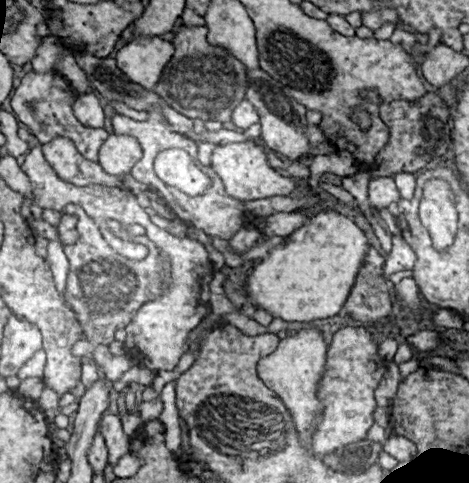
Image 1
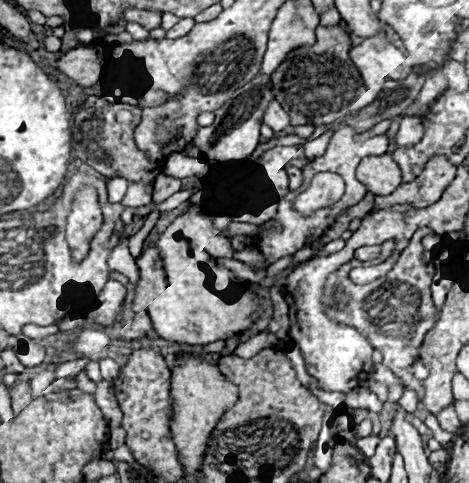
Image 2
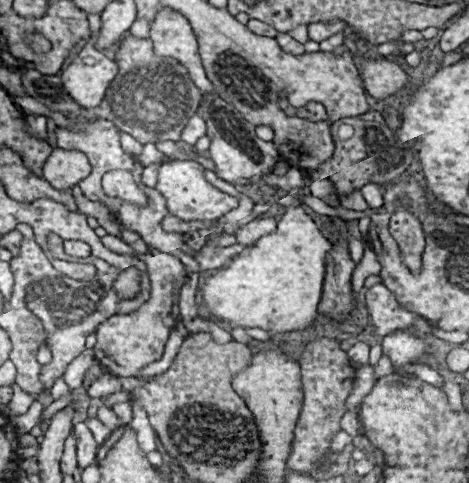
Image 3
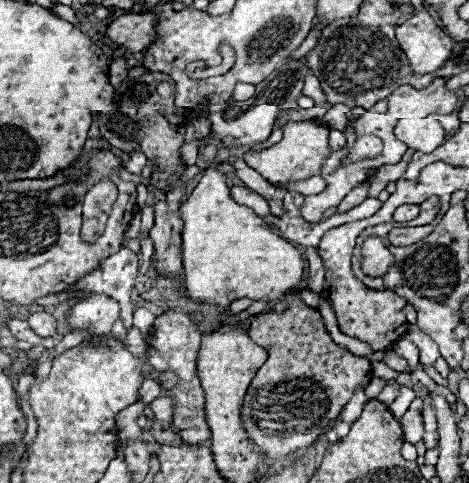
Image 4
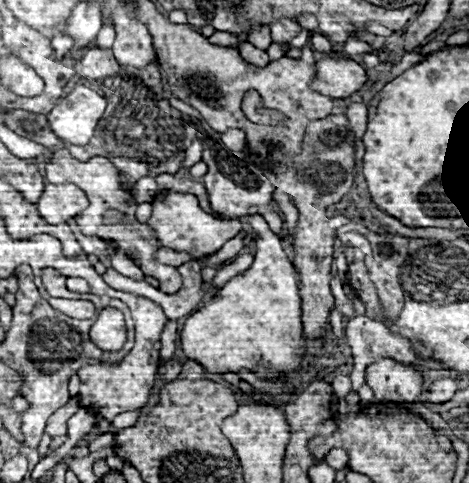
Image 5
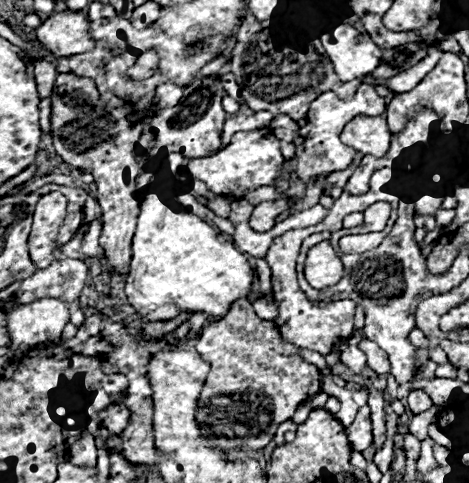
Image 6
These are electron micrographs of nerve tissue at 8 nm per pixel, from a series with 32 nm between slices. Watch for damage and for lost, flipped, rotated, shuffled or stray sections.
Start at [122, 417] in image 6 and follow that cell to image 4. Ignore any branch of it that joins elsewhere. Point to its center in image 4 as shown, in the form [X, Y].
[162, 408]

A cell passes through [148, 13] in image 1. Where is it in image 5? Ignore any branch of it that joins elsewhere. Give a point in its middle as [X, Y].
[87, 22]

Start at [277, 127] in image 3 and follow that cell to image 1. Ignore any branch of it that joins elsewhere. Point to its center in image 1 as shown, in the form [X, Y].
[327, 73]

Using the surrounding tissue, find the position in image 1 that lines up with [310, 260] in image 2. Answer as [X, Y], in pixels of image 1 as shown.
[187, 238]

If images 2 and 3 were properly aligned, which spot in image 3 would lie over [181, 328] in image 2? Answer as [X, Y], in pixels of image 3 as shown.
[286, 314]

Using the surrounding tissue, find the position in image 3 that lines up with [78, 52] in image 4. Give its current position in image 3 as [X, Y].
[432, 98]

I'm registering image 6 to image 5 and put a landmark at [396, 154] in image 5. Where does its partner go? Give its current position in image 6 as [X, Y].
[6, 114]

